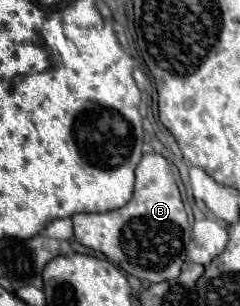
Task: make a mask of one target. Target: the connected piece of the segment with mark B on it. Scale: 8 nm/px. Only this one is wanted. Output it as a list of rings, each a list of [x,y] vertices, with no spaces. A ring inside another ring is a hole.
[[[145,153],[141,157],[137,165],[135,193],[125,207],[107,213],[77,213],[71,219],[75,239],[81,245],[101,251],[113,265],[141,281],[171,281],[179,277],[181,265],[187,259],[185,243],[189,243],[191,235],[187,213],[169,163],[159,153]]]

